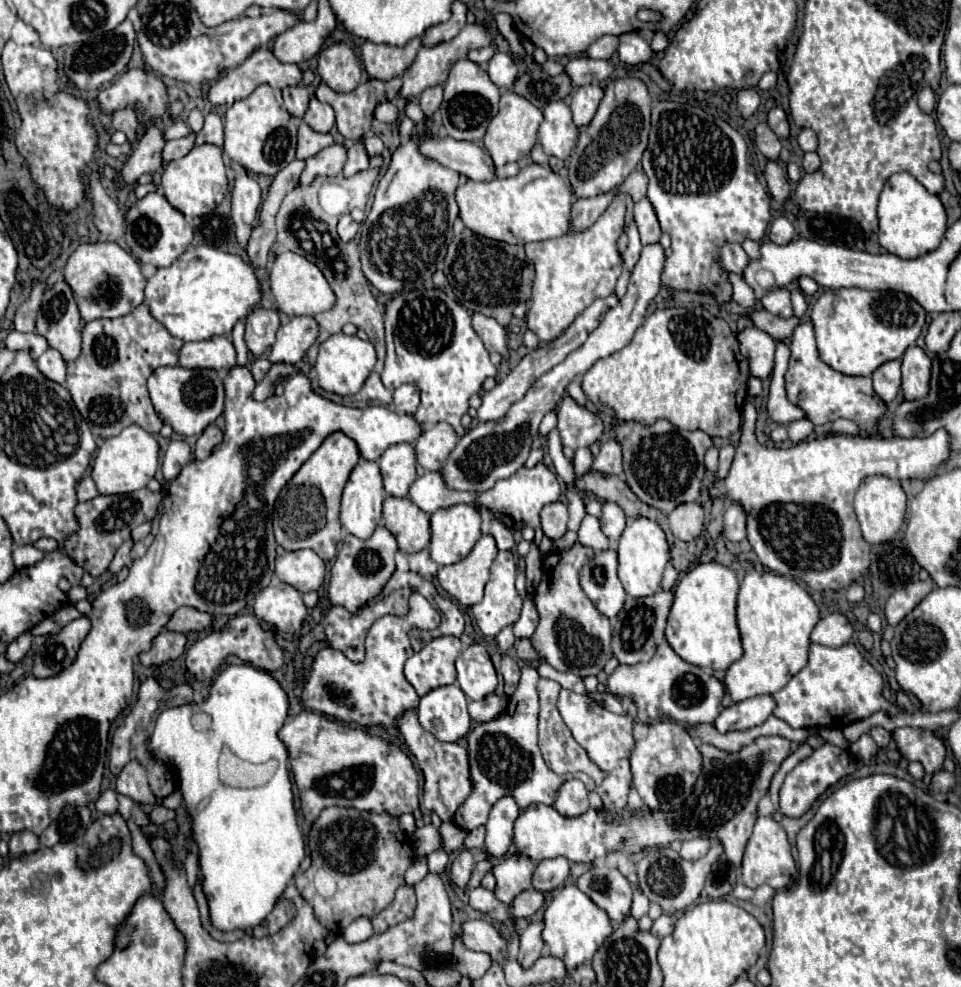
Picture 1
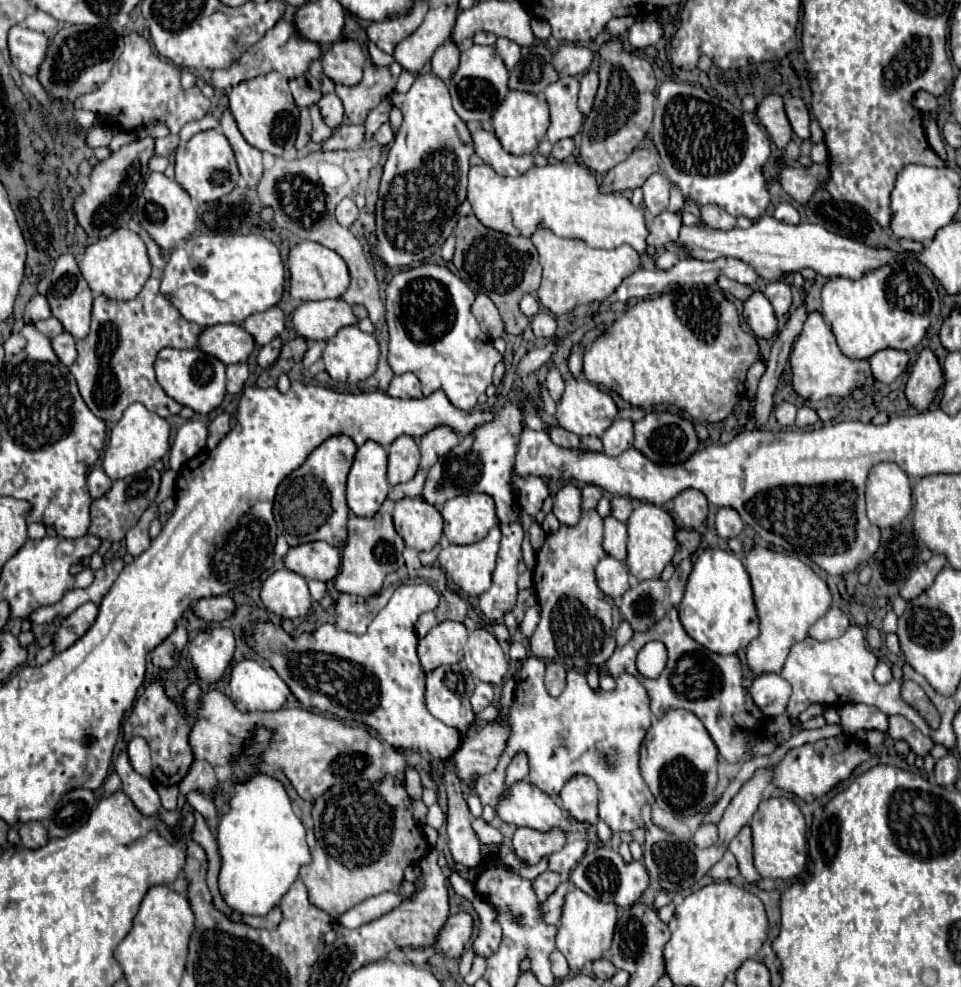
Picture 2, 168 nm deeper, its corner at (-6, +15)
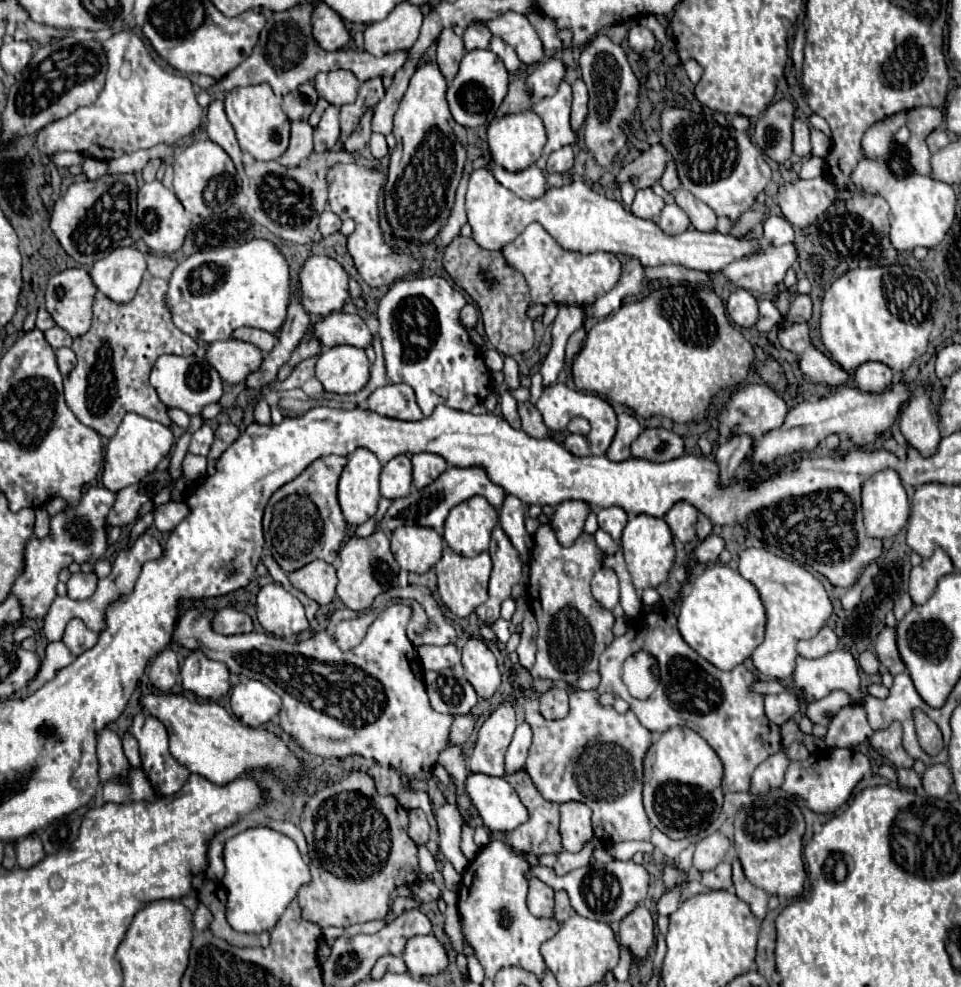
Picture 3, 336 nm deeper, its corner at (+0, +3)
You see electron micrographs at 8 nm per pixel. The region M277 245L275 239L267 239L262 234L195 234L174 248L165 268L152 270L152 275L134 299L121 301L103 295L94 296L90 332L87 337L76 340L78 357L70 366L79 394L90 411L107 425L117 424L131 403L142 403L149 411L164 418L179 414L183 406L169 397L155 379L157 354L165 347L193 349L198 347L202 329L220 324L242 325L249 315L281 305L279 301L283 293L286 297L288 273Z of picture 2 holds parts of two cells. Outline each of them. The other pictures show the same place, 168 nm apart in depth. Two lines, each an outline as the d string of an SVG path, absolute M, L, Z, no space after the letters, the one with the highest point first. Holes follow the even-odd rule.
M262 234L192 235L174 248L171 259L162 269L161 293L170 299L183 318L203 329L220 324L242 325L249 315L281 305L283 293L286 297L287 265L283 263L277 245L275 239L267 239Z
M154 268L134 299L121 301L94 296L90 332L87 337L76 340L78 357L70 366L71 374L87 407L107 425L117 424L131 403L142 403L164 418L177 415L183 409L155 379L155 359L165 347L198 347L203 328L183 318L170 299L161 293L161 280L162 270Z

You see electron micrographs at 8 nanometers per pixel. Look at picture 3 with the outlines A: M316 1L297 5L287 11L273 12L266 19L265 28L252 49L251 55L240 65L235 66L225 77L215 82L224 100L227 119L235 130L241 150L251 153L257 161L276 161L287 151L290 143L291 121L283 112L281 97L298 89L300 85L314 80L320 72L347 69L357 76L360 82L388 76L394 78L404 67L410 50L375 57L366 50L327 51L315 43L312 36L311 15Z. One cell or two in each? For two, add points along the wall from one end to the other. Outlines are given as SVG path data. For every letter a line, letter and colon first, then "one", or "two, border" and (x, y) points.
A: two, border (222, 93), (236, 86), (265, 83), (280, 97)

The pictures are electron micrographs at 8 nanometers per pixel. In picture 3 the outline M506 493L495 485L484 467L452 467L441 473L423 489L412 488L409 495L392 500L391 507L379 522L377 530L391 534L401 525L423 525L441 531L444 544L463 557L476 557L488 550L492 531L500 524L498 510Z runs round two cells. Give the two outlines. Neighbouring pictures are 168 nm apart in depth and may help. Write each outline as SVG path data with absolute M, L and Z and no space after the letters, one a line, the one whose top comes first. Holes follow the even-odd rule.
M450 466L445 472L441 473L430 485L423 489L412 488L409 495L392 500L391 507L384 514L383 519L379 522L377 530L384 531L385 534L391 534L392 531L401 527L401 525L423 525L431 527L438 531L443 531L445 520L449 511L459 503L471 499L471 497L485 497L487 502L495 510L500 510L505 502L506 493L502 487L495 485L484 467L452 467Z
M471 497L449 511L441 531L444 544L463 557L488 550L492 531L500 524L498 510L485 497Z

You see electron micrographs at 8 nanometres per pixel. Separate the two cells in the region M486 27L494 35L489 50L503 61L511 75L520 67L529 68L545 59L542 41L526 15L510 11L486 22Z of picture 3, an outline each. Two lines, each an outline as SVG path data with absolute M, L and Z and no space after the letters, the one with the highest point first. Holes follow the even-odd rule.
M510 11L486 22L486 27L491 35L515 49L523 67L529 68L545 59L542 41L526 15Z
M495 36L491 38L488 48L493 51L493 53L495 53L501 61L503 61L505 69L507 69L508 73L511 75L513 75L514 72L517 72L520 67L523 67L523 64L521 60L519 60L515 49L507 45L507 43L501 39Z

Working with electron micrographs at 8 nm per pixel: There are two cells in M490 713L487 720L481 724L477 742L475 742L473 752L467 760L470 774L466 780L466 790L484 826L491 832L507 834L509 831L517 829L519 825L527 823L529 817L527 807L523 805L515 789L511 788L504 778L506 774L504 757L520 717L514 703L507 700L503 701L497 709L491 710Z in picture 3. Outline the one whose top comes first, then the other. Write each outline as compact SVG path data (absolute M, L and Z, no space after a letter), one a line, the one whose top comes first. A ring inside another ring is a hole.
M507 700L490 713L487 720L481 724L477 742L467 760L468 771L470 774L482 773L490 777L504 777L504 757L520 717L514 703Z
M469 774L466 790L484 826L491 832L503 834L527 823L528 810L519 795L504 777Z

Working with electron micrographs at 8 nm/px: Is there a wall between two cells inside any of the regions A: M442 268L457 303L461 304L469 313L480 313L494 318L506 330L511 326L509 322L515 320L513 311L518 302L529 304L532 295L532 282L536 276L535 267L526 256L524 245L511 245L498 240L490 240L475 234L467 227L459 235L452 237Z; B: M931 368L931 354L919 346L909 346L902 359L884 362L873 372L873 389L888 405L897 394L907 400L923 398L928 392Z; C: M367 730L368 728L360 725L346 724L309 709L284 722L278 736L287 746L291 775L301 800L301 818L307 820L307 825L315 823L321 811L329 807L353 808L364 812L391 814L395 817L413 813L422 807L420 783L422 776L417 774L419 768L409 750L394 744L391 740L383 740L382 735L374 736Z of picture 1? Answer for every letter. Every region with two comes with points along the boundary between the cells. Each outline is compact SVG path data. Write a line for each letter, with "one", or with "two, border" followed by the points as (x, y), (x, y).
A: one
B: two, border (902, 359), (899, 369), (901, 393)
C: one

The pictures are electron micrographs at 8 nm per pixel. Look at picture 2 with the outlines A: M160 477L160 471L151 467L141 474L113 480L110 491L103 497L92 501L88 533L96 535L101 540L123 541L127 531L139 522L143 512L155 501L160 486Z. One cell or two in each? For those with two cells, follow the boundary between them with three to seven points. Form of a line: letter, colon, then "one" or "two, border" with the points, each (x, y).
A: one

